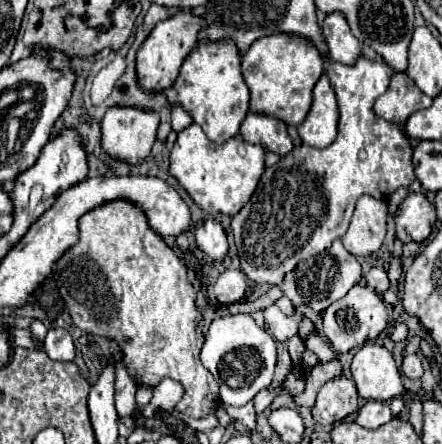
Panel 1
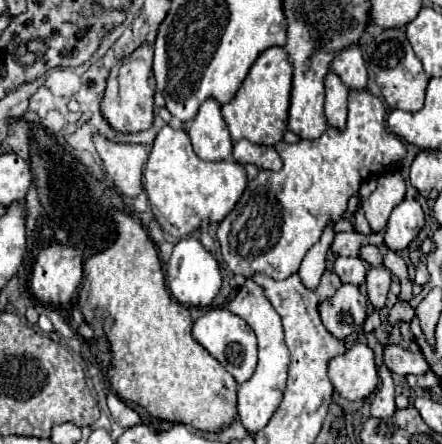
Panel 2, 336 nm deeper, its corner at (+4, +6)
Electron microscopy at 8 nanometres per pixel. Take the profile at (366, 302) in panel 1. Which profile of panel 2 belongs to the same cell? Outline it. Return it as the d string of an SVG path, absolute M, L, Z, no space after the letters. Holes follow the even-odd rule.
M342 284L336 294L318 306L322 324L334 338L346 338L366 318L366 296L358 286Z

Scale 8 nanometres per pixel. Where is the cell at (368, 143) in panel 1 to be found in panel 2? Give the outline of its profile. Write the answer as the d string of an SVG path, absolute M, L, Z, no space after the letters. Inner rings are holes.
M350 90L348 120L344 130L328 126L326 132L316 140L300 140L296 144L278 142L274 148L278 150L284 166L278 172L260 170L260 174L248 182L234 210L218 224L216 236L228 270L246 278L254 276L256 272L264 272L276 280L284 280L296 274L302 258L320 240L326 226L334 226L340 218L344 218L348 198L354 196L366 180L396 168L404 160L406 146L386 128L384 118L386 110L380 98L372 96L368 90Z

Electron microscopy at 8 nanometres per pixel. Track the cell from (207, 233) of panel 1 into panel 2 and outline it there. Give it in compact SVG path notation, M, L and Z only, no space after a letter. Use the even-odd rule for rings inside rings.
M196 236L182 238L176 246L174 252L166 264L166 280L172 296L184 304L184 306L210 306L214 296L220 292L222 286L222 276L216 258L200 244Z

